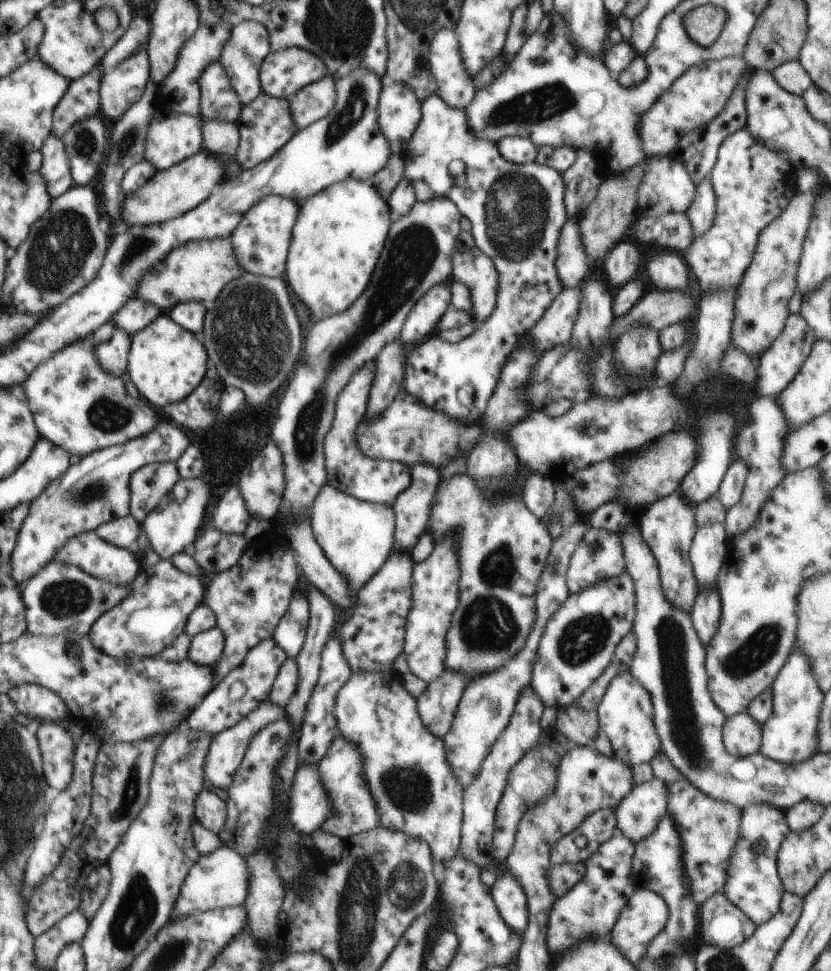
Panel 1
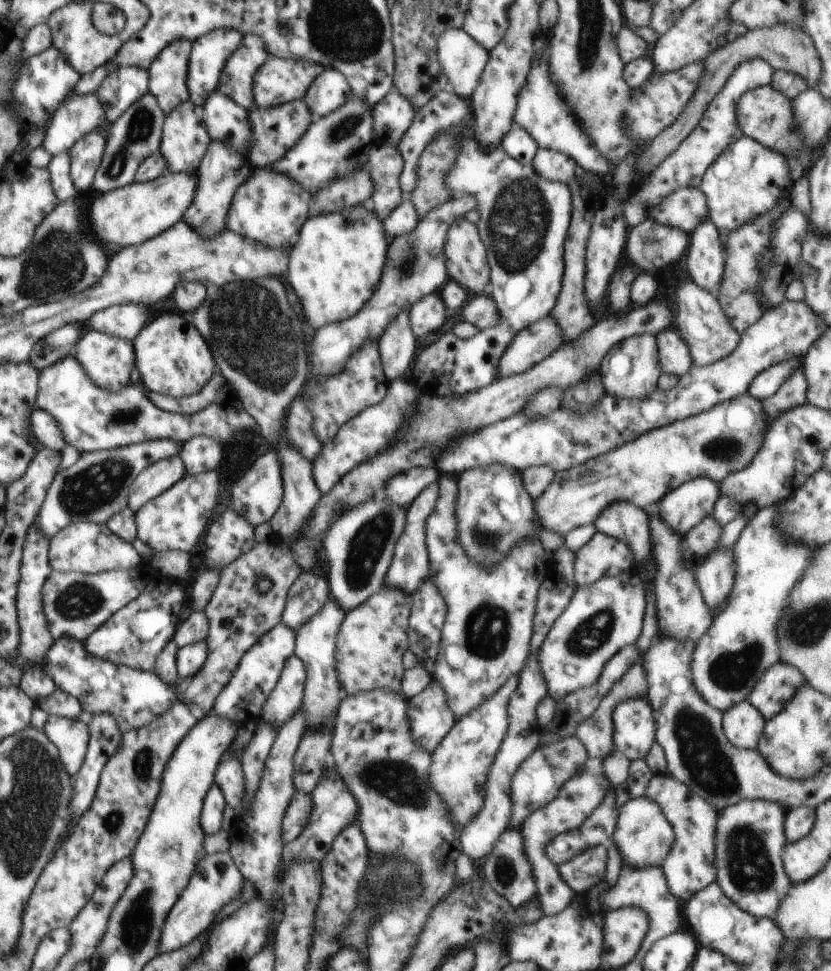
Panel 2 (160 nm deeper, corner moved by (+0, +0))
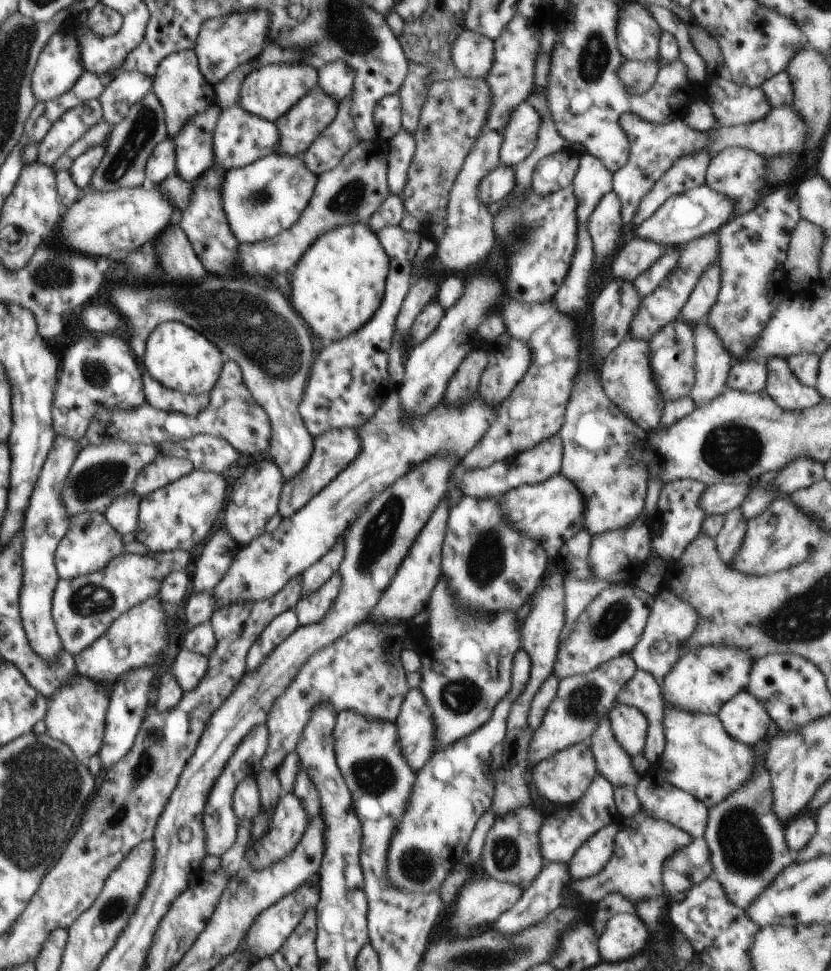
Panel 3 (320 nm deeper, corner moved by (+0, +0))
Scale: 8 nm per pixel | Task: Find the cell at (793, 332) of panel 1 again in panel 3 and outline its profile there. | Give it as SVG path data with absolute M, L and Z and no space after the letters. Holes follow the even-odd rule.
M736 361L732 363L727 376L727 386L735 391L757 393L765 390L769 370L758 361Z

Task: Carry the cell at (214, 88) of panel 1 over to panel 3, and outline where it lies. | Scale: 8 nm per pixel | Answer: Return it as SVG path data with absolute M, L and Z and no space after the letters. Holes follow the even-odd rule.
M238 104L222 110L213 134L213 151L218 166L226 171L237 169L277 152L280 137L278 127L273 122L250 114Z

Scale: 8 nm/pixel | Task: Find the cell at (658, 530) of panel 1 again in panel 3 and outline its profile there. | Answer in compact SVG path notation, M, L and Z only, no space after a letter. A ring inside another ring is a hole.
M660 591L655 595L653 605L638 644L632 649L631 657L638 669L650 673L660 684L678 662L679 650L695 632L699 615L692 604L684 602L670 591Z

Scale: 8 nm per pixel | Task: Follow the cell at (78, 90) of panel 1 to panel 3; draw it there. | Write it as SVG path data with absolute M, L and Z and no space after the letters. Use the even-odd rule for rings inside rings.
M99 99L83 102L68 109L50 127L39 143L37 161L52 167L91 126L102 122L103 108Z

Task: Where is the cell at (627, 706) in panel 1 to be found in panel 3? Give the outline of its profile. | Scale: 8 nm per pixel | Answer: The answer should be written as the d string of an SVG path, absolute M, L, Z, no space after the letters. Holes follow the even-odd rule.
M616 704L609 712L615 740L633 758L644 750L648 720L631 704Z

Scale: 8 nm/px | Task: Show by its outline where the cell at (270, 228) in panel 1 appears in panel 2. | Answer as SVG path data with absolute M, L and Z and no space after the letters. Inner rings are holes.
M252 167L251 175L248 175L248 178L240 186L237 186L232 197L227 218L227 229L273 249L288 249L296 244L299 230L308 218L308 202L310 202L311 196L312 194L308 189L302 188L302 185L293 181L293 178L287 174L277 173L270 167Z

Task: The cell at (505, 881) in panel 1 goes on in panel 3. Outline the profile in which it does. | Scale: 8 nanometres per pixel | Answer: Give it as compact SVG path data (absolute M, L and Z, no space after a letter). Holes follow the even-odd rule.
M534 805L523 806L506 817L495 817L491 829L486 833L482 851L482 866L493 878L511 882L524 888L535 880L544 865L539 845L539 830L544 813Z

